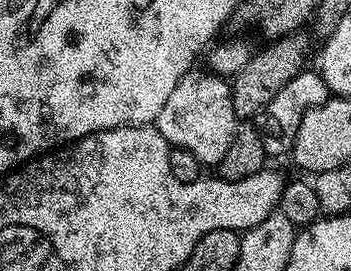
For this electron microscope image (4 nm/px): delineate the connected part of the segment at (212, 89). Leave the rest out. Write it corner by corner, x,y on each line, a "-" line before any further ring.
208,69
189,71
181,78
179,85
175,85
175,90
172,91
171,97
167,97
163,109
159,109
155,126
170,147
195,153
202,165
220,164
223,153
227,153
227,145
231,145
239,126
230,80
215,75

